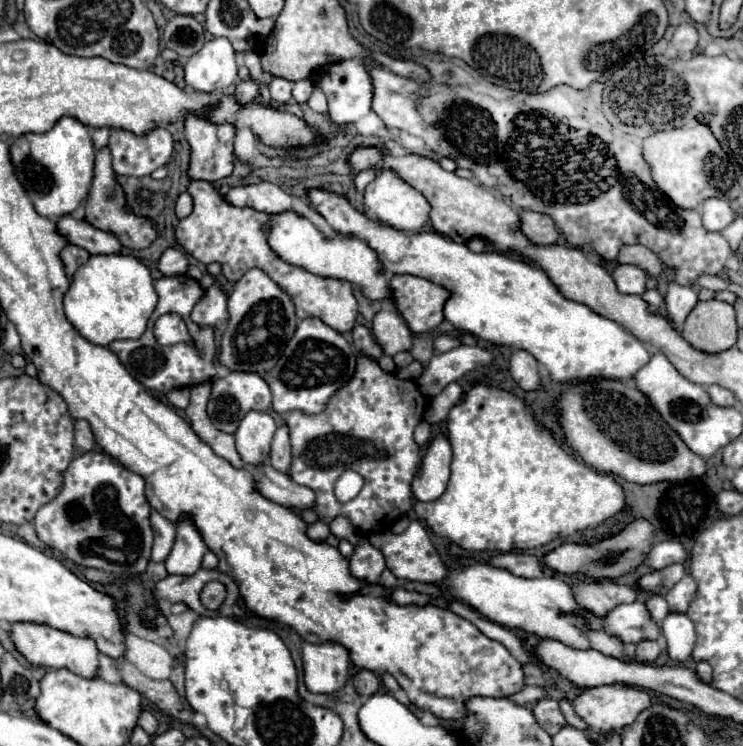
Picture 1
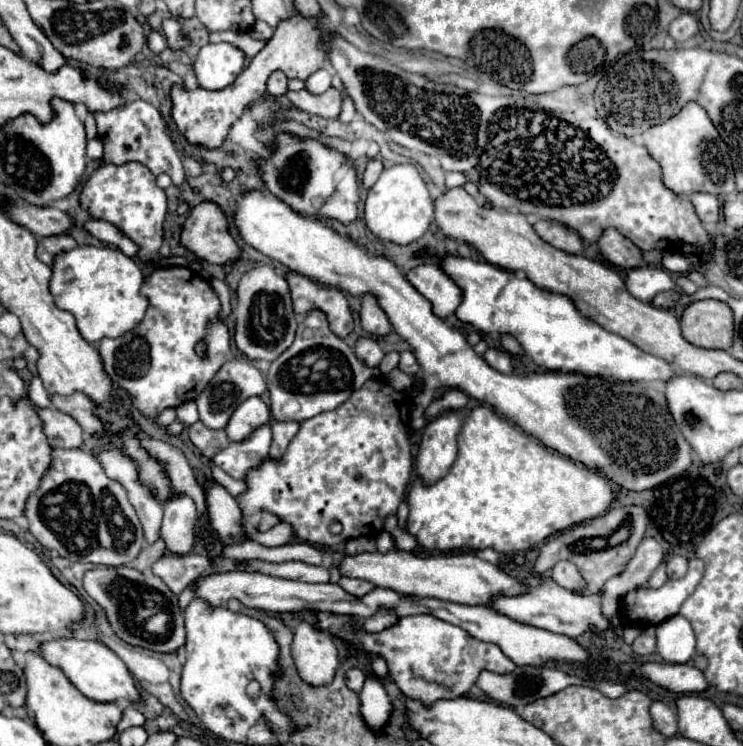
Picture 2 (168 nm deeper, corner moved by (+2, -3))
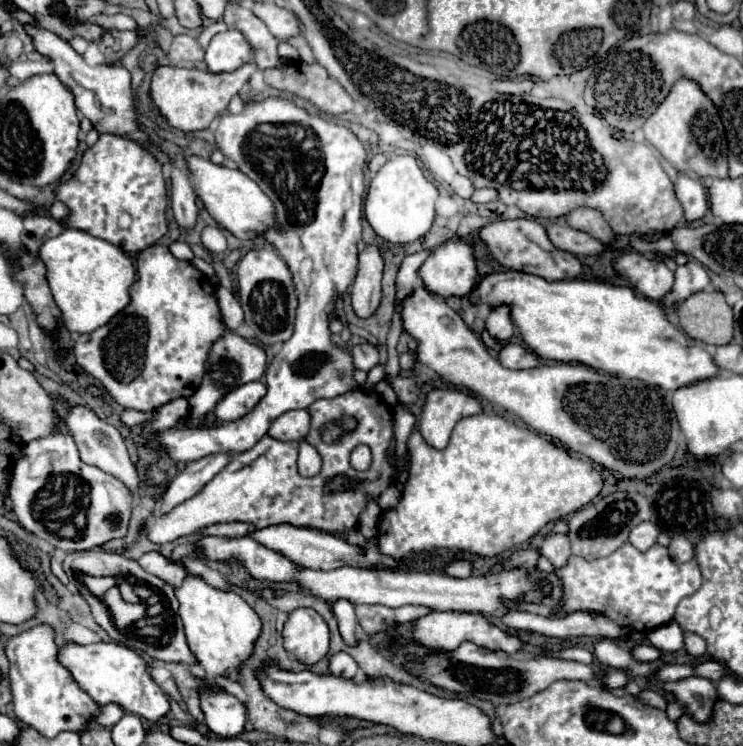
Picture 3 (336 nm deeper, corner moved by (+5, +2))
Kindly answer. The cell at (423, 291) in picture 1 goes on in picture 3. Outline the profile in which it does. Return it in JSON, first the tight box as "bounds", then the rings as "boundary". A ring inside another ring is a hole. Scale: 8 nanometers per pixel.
{"bounds":[418,238,478,298],"boundary":[[[462,238],[448,240],[424,260],[418,274],[424,288],[432,294],[442,298],[466,296],[478,278],[472,246]]]}

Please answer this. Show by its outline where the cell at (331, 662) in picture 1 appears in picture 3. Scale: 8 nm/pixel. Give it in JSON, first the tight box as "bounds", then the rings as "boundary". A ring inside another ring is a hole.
{"bounds":[284,608,330,666],"boundary":[[[310,608],[294,610],[284,626],[284,646],[306,666],[320,662],[330,650],[326,622]]]}

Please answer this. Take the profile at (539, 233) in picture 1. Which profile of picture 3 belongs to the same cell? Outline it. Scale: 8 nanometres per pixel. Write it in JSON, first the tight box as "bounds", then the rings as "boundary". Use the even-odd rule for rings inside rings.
{"bounds":[546,222,606,256],"boundary":[[[552,222],[546,226],[546,232],[556,248],[566,250],[576,256],[578,254],[598,254],[606,248],[602,242],[594,240],[592,236],[588,236],[582,230],[574,230],[566,222]]]}

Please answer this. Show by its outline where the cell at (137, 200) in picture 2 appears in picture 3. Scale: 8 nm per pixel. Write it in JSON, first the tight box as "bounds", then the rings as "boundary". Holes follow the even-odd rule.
{"bounds":[56,134,168,254],"boundary":[[[102,134],[98,142],[84,152],[74,178],[56,188],[56,200],[70,208],[70,216],[62,220],[64,226],[104,238],[132,254],[156,244],[168,232],[168,198],[162,166],[148,150],[114,134]]]}

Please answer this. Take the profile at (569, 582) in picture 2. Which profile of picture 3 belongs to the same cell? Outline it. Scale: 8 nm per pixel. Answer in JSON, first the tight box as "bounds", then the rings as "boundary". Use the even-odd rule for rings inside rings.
{"bounds":[540,534,572,568],"boundary":[[[556,534],[556,536],[544,538],[540,554],[544,554],[556,568],[564,568],[568,564],[568,558],[572,556],[566,534]]]}

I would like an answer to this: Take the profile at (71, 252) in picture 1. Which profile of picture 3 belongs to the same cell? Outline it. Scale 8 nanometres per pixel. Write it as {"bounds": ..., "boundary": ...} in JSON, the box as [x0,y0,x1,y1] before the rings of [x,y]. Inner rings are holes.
{"bounds":[22,214,64,256],"boundary":[[[36,214],[36,216],[30,216],[30,218],[24,218],[24,232],[22,232],[22,244],[28,248],[28,252],[32,256],[38,254],[40,246],[48,240],[48,238],[54,238],[58,234],[62,234],[64,226],[54,220],[54,218],[48,218],[48,216],[42,216],[42,214]]]}

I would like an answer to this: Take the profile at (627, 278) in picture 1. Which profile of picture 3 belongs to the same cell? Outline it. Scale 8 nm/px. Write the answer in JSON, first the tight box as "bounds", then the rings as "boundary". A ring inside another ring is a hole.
{"bounds":[616,250,674,302],"boundary":[[[630,250],[624,252],[616,262],[616,270],[626,276],[632,288],[654,302],[658,302],[666,292],[670,292],[674,282],[674,272],[666,268],[662,260],[648,260],[642,254]]]}

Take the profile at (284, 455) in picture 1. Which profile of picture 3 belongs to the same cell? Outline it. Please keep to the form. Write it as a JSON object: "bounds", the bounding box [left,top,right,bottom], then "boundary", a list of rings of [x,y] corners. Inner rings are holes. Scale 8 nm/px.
{"bounds":[268,410,310,440],"boundary":[[[290,410],[272,422],[268,436],[276,440],[304,440],[308,428],[310,428],[310,414],[306,410]]]}

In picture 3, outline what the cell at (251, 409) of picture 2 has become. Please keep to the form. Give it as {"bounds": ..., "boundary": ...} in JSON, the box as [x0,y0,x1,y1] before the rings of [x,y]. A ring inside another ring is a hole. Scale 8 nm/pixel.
{"bounds":[214,382,266,422],"boundary":[[[250,382],[244,384],[236,390],[232,390],[232,394],[226,394],[224,400],[216,406],[214,414],[218,420],[222,422],[232,422],[238,420],[242,416],[246,416],[266,394],[266,386],[260,382]]]}

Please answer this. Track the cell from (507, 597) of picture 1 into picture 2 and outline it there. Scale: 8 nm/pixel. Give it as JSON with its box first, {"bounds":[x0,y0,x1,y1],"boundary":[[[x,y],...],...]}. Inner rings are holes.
{"bounds":[339,549,523,605],"boundary":[[[391,549],[387,553],[379,553],[379,551],[363,551],[357,555],[343,553],[339,571],[343,577],[363,579],[363,581],[373,583],[375,587],[393,589],[401,595],[435,597],[435,599],[465,603],[465,605],[487,605],[493,593],[517,595],[519,591],[523,591],[523,585],[519,583],[519,579],[509,577],[505,571],[479,559],[473,553],[465,553],[465,555],[441,555],[439,553],[439,555],[429,555],[429,557],[417,557],[401,549]]]}

